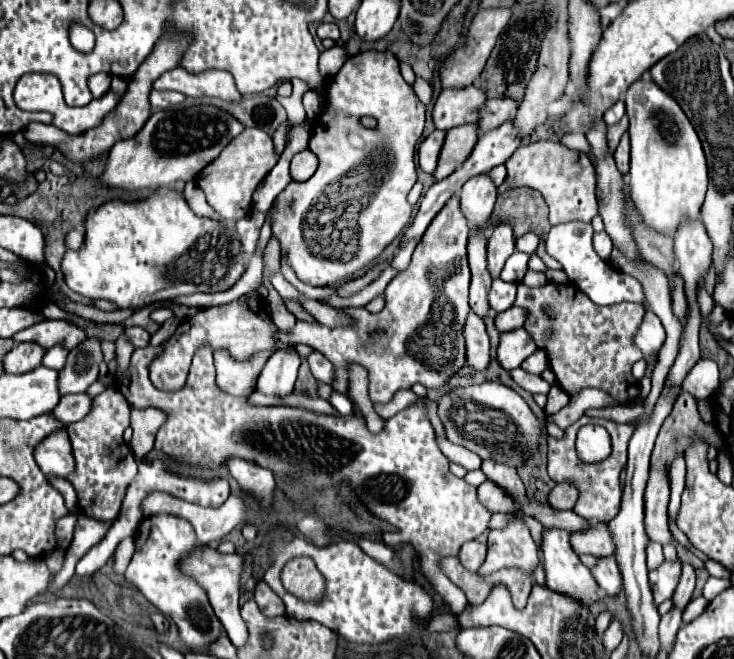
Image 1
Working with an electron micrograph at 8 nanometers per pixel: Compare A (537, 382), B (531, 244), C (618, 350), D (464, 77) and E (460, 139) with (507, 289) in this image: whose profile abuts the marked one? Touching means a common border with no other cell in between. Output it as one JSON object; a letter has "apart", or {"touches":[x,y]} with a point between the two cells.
{"A":"apart","B":"apart","C":{"touches":[516,294]},"D":"apart","E":"apart"}

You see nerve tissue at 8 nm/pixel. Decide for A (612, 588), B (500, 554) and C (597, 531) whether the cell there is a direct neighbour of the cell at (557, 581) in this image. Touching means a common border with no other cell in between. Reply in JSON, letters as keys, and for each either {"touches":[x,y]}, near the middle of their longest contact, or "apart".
{"A":{"touches":[596,581]},"B":{"touches":[540,554]},"C":{"touches":[572,546]}}

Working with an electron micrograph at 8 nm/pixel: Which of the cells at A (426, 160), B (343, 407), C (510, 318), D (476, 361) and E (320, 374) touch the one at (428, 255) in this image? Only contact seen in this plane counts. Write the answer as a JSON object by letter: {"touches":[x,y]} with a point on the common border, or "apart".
{"A":"apart","B":{"touches":[341,394]},"C":"apart","D":{"touches":[464,337]},"E":{"touches":[329,361]}}

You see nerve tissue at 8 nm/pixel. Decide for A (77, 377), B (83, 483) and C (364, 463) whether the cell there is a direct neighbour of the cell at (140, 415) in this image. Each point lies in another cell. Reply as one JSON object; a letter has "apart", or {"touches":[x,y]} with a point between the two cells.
{"A":"apart","B":{"touches":[132,451]},"C":{"touches":[164,421]}}

